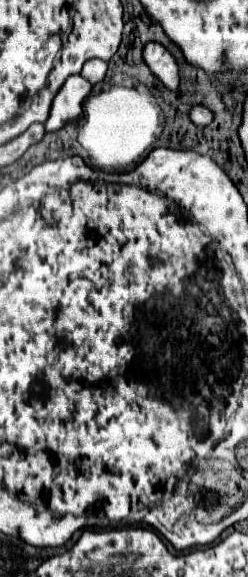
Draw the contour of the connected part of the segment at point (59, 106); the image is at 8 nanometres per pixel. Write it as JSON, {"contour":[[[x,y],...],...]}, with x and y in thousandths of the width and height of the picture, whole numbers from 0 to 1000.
{"contour":[[[327,132],[270,135],[270,142],[246,149],[238,163],[214,173],[206,198],[181,211],[181,225],[222,229],[262,215],[310,208],[327,201],[327,180],[359,159],[367,159],[367,146]]]}

